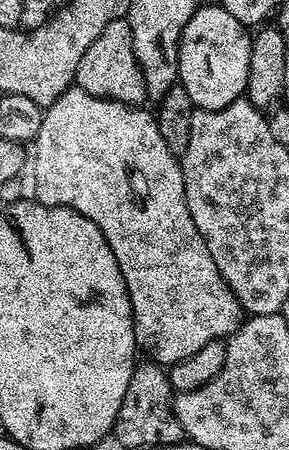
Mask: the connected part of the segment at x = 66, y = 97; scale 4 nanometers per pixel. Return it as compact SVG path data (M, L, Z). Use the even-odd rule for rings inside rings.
M70 86L56 97L51 104L43 109L41 125L37 128L37 134L30 140L26 151L22 156L22 163L18 173L20 180L20 192L25 201L33 204L44 204L48 208L73 208L78 214L90 218L94 226L100 228L116 262L118 270L124 279L124 286L128 291L128 302L132 307L132 330L136 335L136 343L141 349L149 352L151 359L161 366L171 366L186 358L193 356L204 344L223 341L232 335L242 323L242 309L236 301L236 295L232 293L227 282L221 278L220 271L214 266L210 254L205 250L203 243L196 235L196 228L192 225L190 212L184 201L184 179L180 173L180 161L168 148L162 138L162 134L156 125L156 117L151 111L143 112L140 106L122 104L113 100L103 100L97 96L91 96L81 88Z

